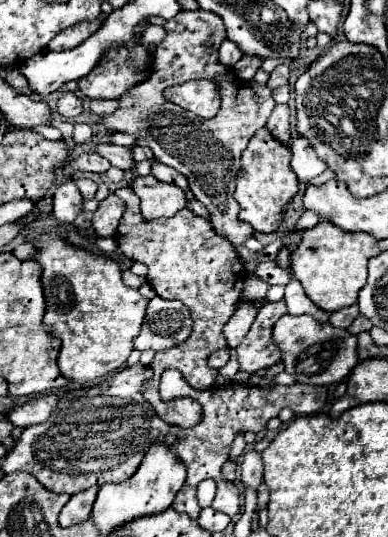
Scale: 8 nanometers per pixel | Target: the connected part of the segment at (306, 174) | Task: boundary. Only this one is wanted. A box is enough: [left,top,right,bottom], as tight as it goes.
[289,137,327,183]

